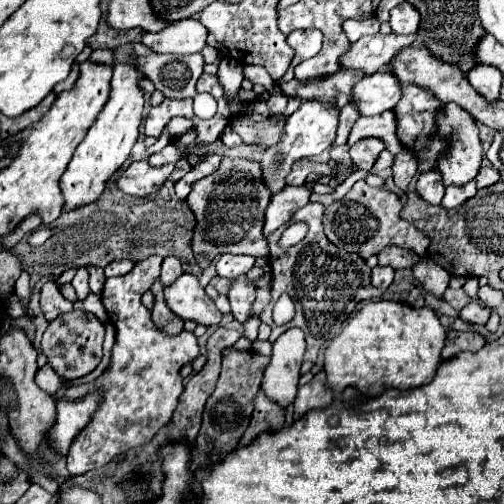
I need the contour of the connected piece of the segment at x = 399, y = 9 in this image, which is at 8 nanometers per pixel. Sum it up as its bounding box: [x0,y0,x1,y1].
[389,1,421,35]

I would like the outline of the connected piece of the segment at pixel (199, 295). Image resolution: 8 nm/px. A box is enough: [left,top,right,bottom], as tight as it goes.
[165,273,223,325]

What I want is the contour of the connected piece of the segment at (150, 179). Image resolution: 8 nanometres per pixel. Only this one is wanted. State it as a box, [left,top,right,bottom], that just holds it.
[115,161,175,197]

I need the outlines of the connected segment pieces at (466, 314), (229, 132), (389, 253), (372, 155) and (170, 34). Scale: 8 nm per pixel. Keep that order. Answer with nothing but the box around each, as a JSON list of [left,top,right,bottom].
[[459,301,489,325],[223,122,243,147],[379,247,417,269],[349,137,385,171],[143,17,207,53]]

